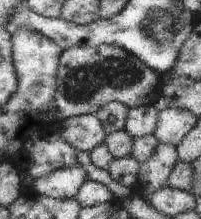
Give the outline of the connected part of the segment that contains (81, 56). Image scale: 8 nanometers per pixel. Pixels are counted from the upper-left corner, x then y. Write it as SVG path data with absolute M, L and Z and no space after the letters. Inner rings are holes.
M119 46L73 47L59 56L55 106L59 116L65 119L96 115L99 108L110 102L120 102L127 108L149 106L154 105L162 95L163 85L158 73Z

